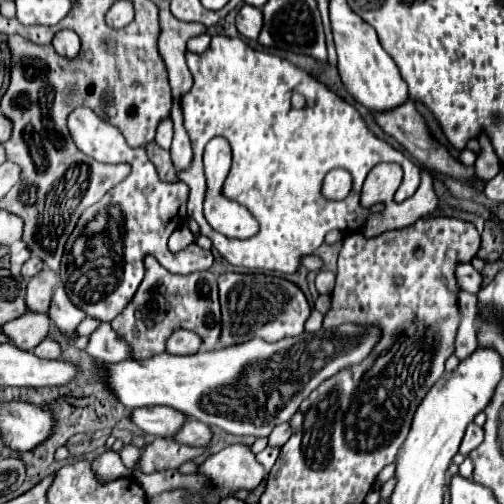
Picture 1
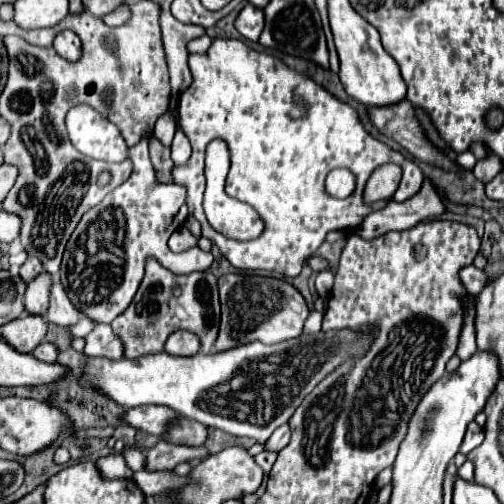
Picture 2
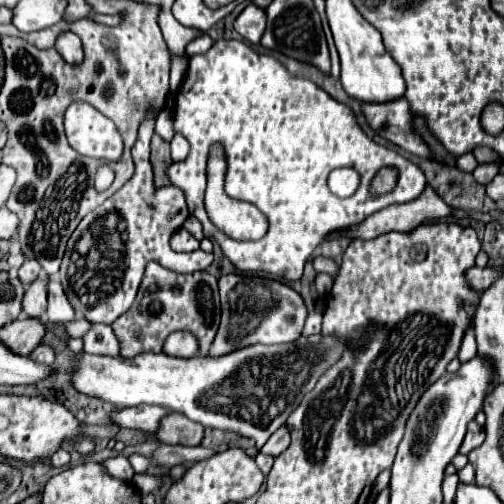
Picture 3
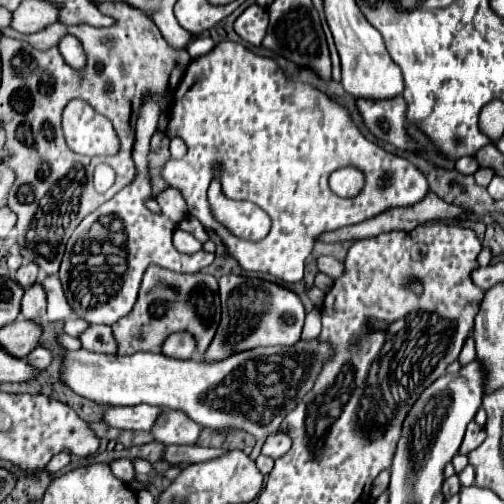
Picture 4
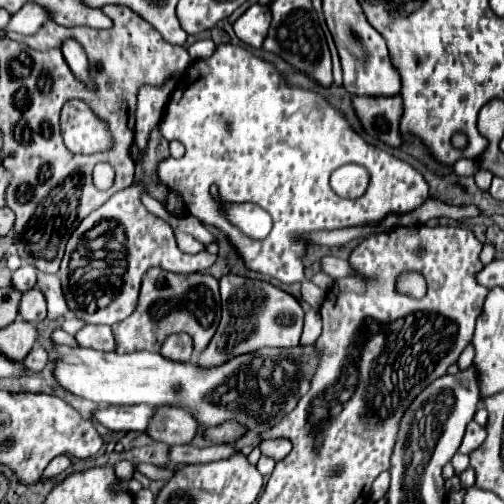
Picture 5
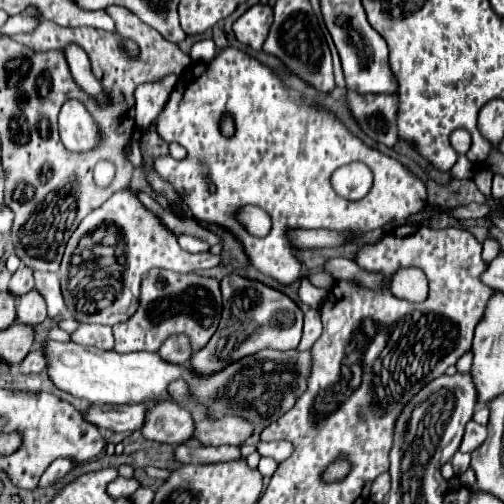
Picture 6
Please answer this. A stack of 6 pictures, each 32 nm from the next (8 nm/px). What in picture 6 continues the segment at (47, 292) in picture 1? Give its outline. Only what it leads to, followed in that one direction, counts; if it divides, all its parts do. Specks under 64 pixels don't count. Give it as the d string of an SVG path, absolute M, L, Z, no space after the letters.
M30 290L28 294L24 294L16 306L16 314L18 314L18 320L22 324L40 324L46 320L46 304L44 304L44 298L38 290Z

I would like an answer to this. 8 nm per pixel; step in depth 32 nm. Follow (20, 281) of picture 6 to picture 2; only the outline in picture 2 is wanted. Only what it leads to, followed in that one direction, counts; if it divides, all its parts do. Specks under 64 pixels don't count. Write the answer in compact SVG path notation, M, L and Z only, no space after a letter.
M28 258L28 260L24 262L24 266L20 268L20 276L22 276L24 282L30 282L30 280L36 278L40 272L42 272L42 264L40 264L36 258Z

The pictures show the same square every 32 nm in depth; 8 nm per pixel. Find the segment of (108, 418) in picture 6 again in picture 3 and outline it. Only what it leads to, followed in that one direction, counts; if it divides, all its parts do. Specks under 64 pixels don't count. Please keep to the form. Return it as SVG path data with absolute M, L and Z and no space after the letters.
M136 406L136 408L124 408L112 414L112 420L116 426L124 426L124 428L134 428L134 430L142 430L148 434L156 434L160 428L162 418L166 418L170 412L168 408L160 408L160 406Z

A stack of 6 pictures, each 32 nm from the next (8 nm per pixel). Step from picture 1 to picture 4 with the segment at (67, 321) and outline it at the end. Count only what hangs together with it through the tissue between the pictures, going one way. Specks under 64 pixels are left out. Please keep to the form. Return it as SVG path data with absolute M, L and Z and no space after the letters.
M48 276L44 278L44 290L46 290L46 296L48 296L48 320L50 322L58 322L58 320L68 320L72 318L72 308L64 296L64 290L62 290L62 284L56 276Z

